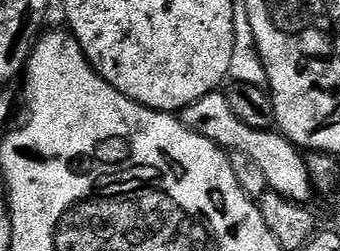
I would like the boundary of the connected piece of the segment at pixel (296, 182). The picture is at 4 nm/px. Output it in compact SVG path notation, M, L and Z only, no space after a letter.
M218 90L199 98L199 102L191 102L191 106L181 109L179 119L195 134L207 138L213 144L218 144L229 152L247 154L263 169L270 189L285 196L289 200L309 202L315 196L308 168L305 165L306 157L297 153L298 145L288 135L277 130L259 130L239 122L235 110L227 102L224 91Z

